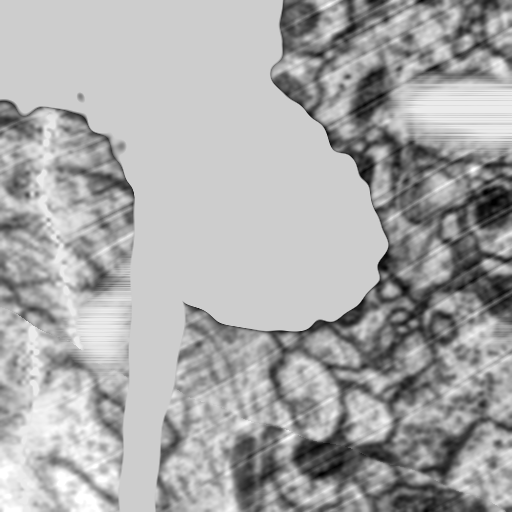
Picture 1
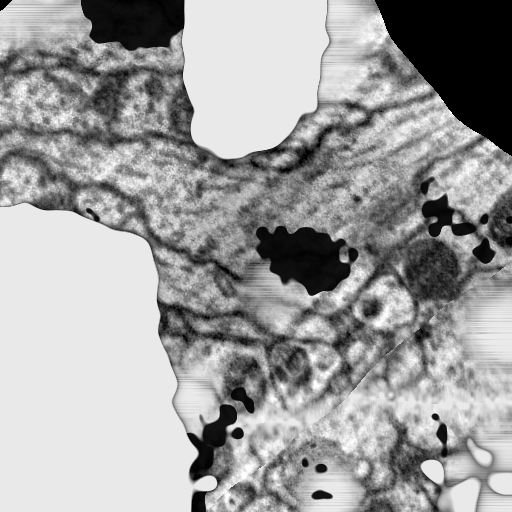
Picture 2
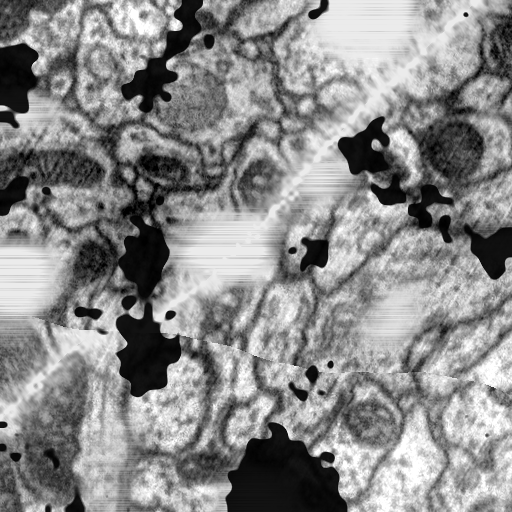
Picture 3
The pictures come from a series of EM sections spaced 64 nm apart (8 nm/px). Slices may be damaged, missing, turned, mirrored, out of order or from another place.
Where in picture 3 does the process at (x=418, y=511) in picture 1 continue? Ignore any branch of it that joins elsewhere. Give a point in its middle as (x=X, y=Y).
(x=511, y=46)

